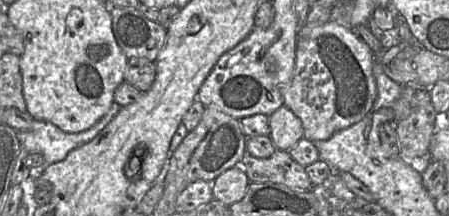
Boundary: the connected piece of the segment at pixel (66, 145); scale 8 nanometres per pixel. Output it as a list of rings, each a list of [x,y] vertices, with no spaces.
[[[113,102],[108,112],[91,128],[79,133],[67,133],[50,122],[33,120],[26,131],[16,131],[21,149],[30,154],[39,153],[44,158],[41,167],[31,169],[32,176],[40,174],[50,164],[62,161],[73,149],[94,139],[118,114],[121,106]]]

